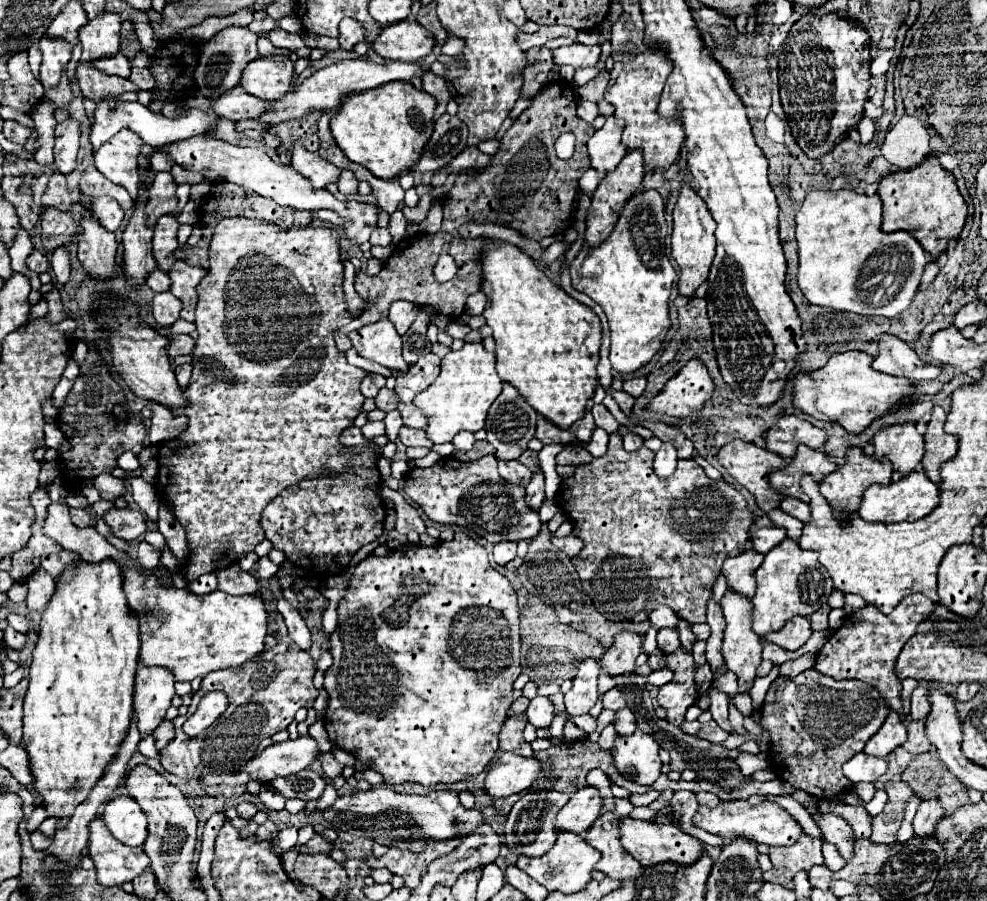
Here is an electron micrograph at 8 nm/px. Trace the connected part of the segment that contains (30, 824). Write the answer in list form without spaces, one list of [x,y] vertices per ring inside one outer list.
[[[38,805],[38,807],[34,809],[34,813],[32,813],[32,815],[28,817],[28,821],[26,821],[26,829],[28,829],[28,833],[36,831],[44,819],[46,819],[46,809],[44,809],[42,805]]]

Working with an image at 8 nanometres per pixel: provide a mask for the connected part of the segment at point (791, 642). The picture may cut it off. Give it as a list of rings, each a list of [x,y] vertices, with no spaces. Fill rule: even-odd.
[[[794,617],[792,621],[788,621],[788,625],[784,629],[780,629],[776,633],[768,633],[764,637],[764,641],[776,643],[782,649],[788,649],[788,651],[796,651],[808,641],[810,635],[812,635],[810,621],[806,617]]]

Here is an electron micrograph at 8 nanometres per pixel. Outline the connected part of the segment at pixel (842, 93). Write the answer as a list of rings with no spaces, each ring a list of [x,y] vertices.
[[[828,13],[822,19],[814,15],[804,15],[798,23],[794,23],[778,55],[780,97],[788,125],[792,129],[792,137],[810,159],[820,159],[822,155],[830,153],[838,137],[858,127],[870,89],[868,69],[870,69],[870,37],[854,21],[850,19],[844,21],[836,13]]]

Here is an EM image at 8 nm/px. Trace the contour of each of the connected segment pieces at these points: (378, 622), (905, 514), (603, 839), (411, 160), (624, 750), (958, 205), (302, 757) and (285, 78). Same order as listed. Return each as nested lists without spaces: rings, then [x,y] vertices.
[[[458,531],[452,541],[438,543],[434,547],[408,543],[390,551],[384,557],[370,555],[364,561],[360,561],[352,573],[348,593],[340,601],[338,627],[330,637],[330,653],[334,657],[334,663],[324,673],[324,689],[328,691],[328,709],[324,713],[324,725],[330,735],[330,741],[338,745],[340,749],[352,753],[360,761],[372,761],[374,763],[372,769],[378,771],[386,779],[386,783],[392,783],[392,785],[414,781],[414,783],[432,787],[438,783],[458,783],[482,773],[484,767],[498,753],[498,733],[514,701],[512,681],[522,671],[520,635],[518,635],[520,611],[516,603],[516,593],[512,593],[512,605],[516,605],[516,609],[512,609],[512,613],[504,613],[504,609],[508,609],[508,589],[512,589],[510,581],[490,565],[486,549],[466,531]]]
[[[914,471],[908,477],[900,479],[898,483],[890,483],[886,487],[882,485],[872,485],[864,493],[862,505],[858,515],[864,521],[884,521],[884,523],[900,523],[900,521],[916,521],[922,519],[924,515],[932,513],[938,503],[940,503],[940,491],[938,487],[926,477],[924,471]]]
[[[612,813],[598,817],[592,827],[582,833],[582,839],[600,851],[602,857],[596,863],[596,869],[610,879],[624,881],[640,871],[640,863],[620,845],[620,839],[616,837],[616,819],[612,819]]]
[[[394,81],[368,93],[346,97],[332,119],[332,135],[344,155],[366,167],[380,179],[394,179],[402,171],[410,171],[434,131],[436,99],[426,91],[414,89],[410,83]]]
[[[636,729],[630,737],[618,735],[612,747],[614,765],[622,777],[640,785],[652,785],[660,777],[662,761],[658,757],[660,745],[654,737]]]
[[[928,157],[916,169],[886,175],[880,181],[878,195],[884,203],[882,231],[908,231],[924,247],[924,251],[932,255],[932,261],[936,261],[940,253],[948,249],[952,239],[960,237],[960,231],[966,225],[966,201],[960,195],[954,177],[942,169],[938,157]]]
[[[310,735],[290,739],[284,743],[274,743],[262,753],[254,755],[240,771],[248,773],[250,779],[260,783],[270,783],[276,777],[286,777],[310,767],[318,757],[316,741]]]
[[[262,57],[248,63],[240,85],[254,97],[276,101],[282,99],[288,93],[288,89],[292,89],[292,77],[294,63],[288,57]]]

